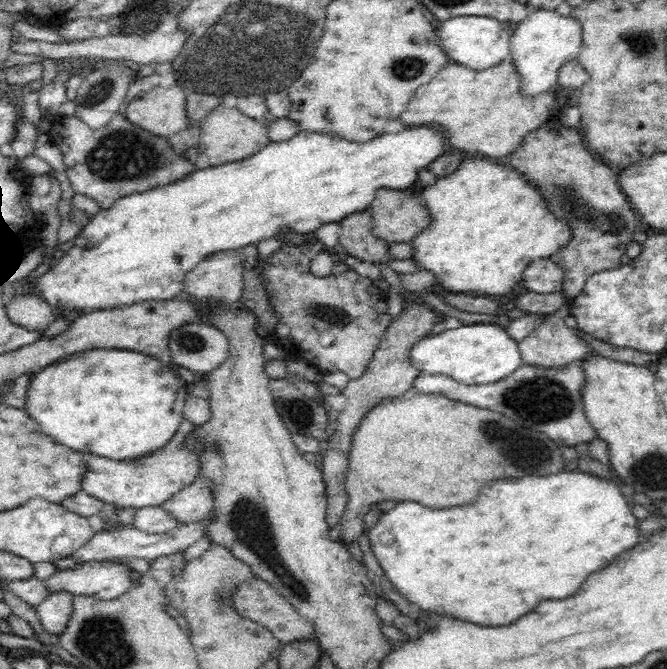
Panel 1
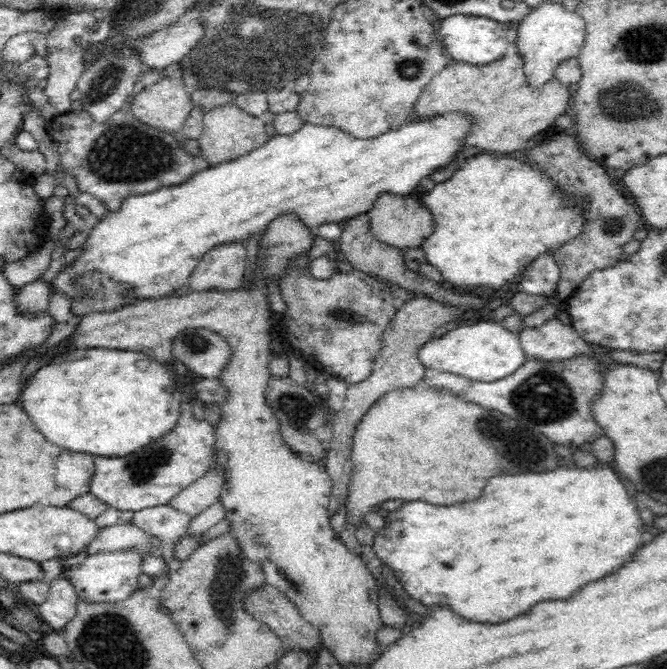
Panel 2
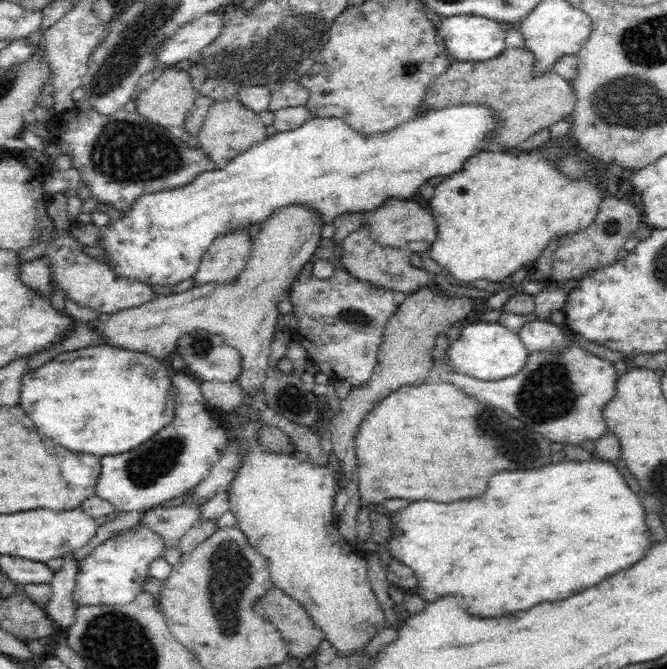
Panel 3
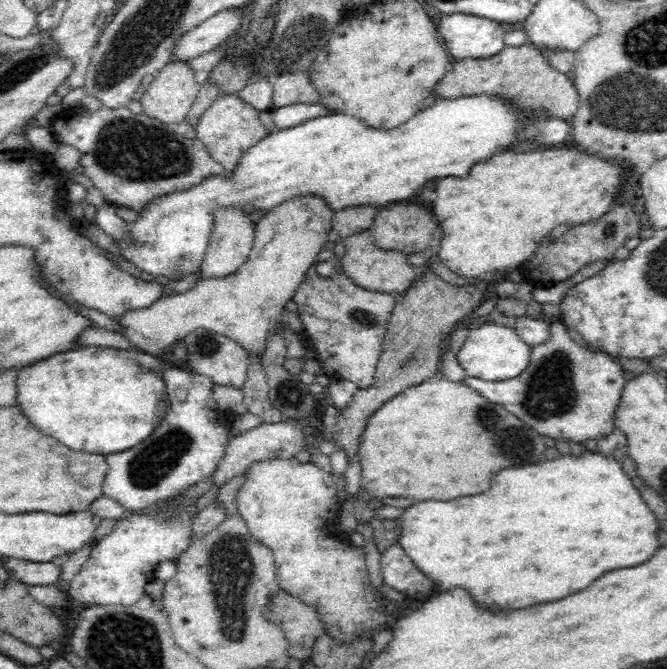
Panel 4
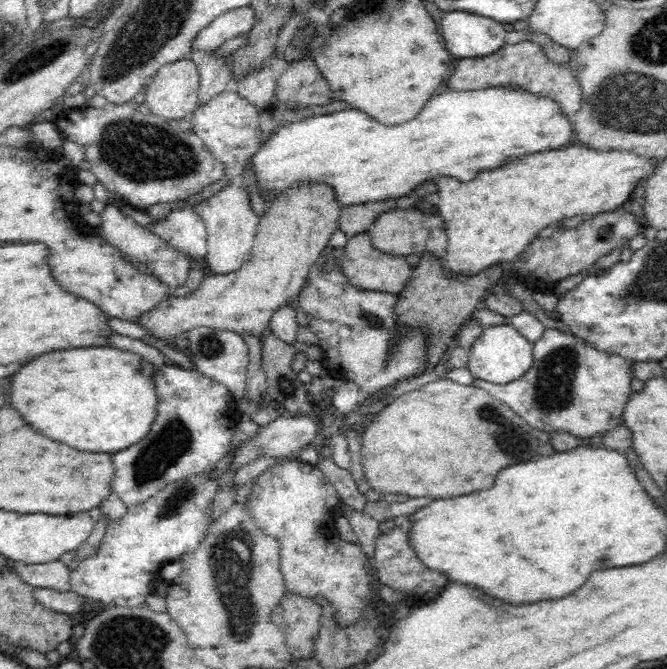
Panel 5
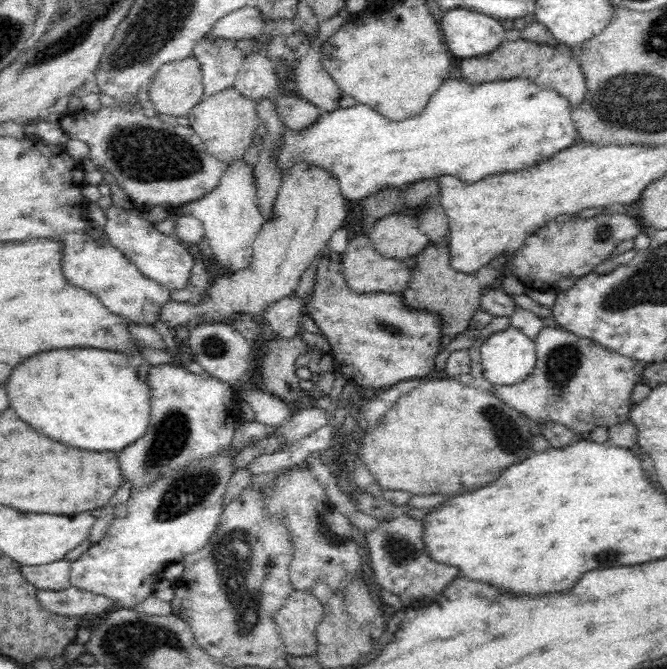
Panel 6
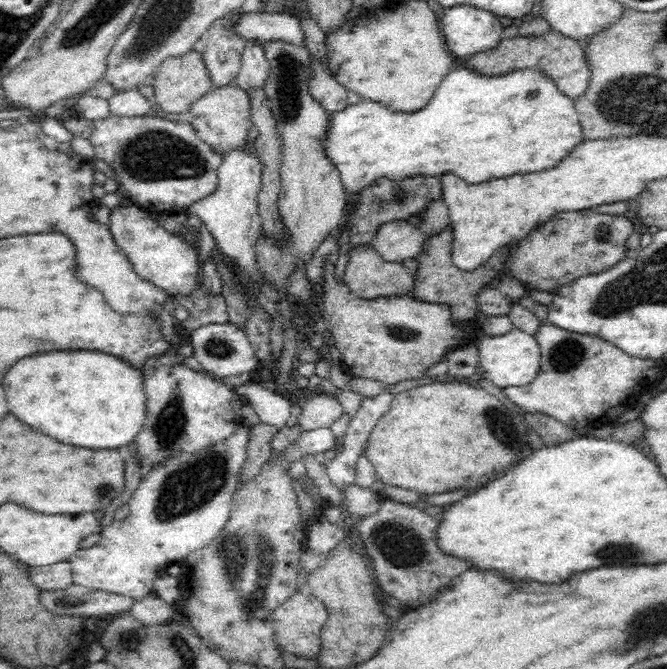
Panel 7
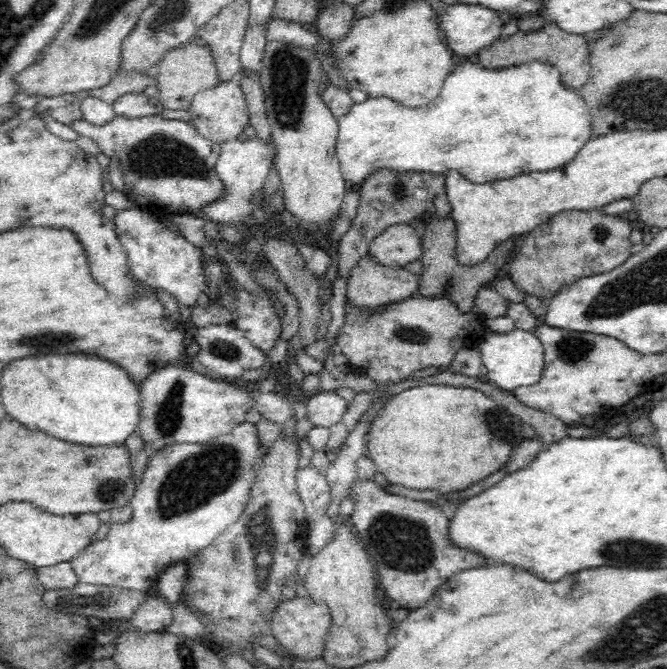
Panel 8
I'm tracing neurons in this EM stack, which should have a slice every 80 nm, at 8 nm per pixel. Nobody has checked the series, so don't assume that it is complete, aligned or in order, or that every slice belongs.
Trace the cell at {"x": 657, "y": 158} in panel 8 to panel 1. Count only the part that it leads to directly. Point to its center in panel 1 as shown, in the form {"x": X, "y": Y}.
{"x": 488, "y": 223}

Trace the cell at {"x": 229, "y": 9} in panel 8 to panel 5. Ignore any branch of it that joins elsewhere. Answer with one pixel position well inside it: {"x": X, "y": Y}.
{"x": 215, "y": 76}

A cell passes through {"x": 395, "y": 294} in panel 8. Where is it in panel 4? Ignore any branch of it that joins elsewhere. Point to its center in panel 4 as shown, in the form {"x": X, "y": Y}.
{"x": 384, "y": 271}

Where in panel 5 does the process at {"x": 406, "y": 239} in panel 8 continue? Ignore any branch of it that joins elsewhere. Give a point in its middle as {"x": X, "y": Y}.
{"x": 400, "y": 232}

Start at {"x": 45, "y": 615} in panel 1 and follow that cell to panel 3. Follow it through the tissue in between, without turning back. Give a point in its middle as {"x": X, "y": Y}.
{"x": 62, "y": 607}

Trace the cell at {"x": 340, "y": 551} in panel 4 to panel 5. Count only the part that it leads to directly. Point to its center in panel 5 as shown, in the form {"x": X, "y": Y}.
{"x": 295, "y": 504}

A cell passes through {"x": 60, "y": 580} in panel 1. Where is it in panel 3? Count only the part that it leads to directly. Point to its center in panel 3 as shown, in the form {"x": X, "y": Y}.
{"x": 113, "y": 575}

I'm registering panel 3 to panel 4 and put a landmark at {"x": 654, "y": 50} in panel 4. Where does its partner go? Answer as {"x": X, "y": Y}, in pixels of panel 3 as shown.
{"x": 654, "y": 50}

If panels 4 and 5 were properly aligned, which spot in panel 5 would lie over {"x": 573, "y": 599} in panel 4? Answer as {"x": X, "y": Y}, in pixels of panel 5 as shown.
{"x": 573, "y": 599}

